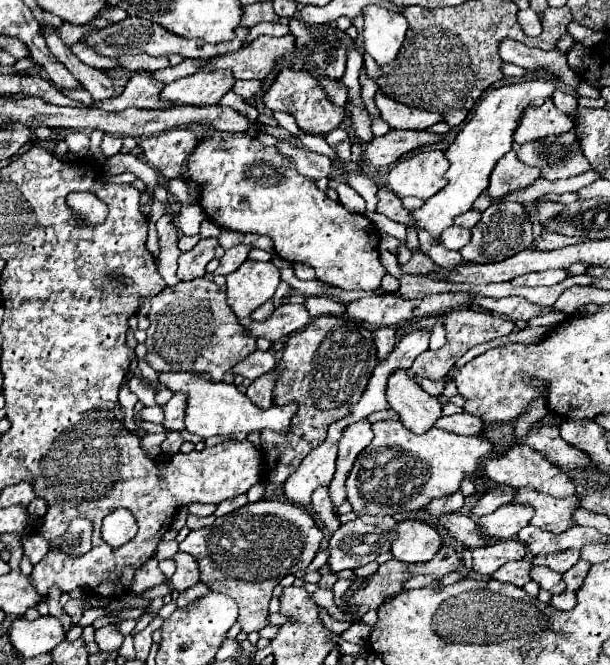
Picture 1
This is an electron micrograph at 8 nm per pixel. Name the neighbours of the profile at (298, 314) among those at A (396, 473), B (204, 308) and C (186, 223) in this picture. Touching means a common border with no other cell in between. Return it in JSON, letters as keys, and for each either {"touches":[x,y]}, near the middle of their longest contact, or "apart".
{"A":"apart","B":{"touches":[248,335]},"C":"apart"}

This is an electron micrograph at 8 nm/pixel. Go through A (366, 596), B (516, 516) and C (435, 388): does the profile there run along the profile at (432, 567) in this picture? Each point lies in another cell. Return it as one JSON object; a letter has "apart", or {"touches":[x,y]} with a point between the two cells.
{"A":{"touches":[409,571]},"B":"apart","C":"apart"}

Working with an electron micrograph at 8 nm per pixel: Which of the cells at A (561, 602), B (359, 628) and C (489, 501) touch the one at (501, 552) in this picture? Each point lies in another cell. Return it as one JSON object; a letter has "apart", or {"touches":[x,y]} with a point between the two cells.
{"A":"apart","B":"apart","C":"apart"}

